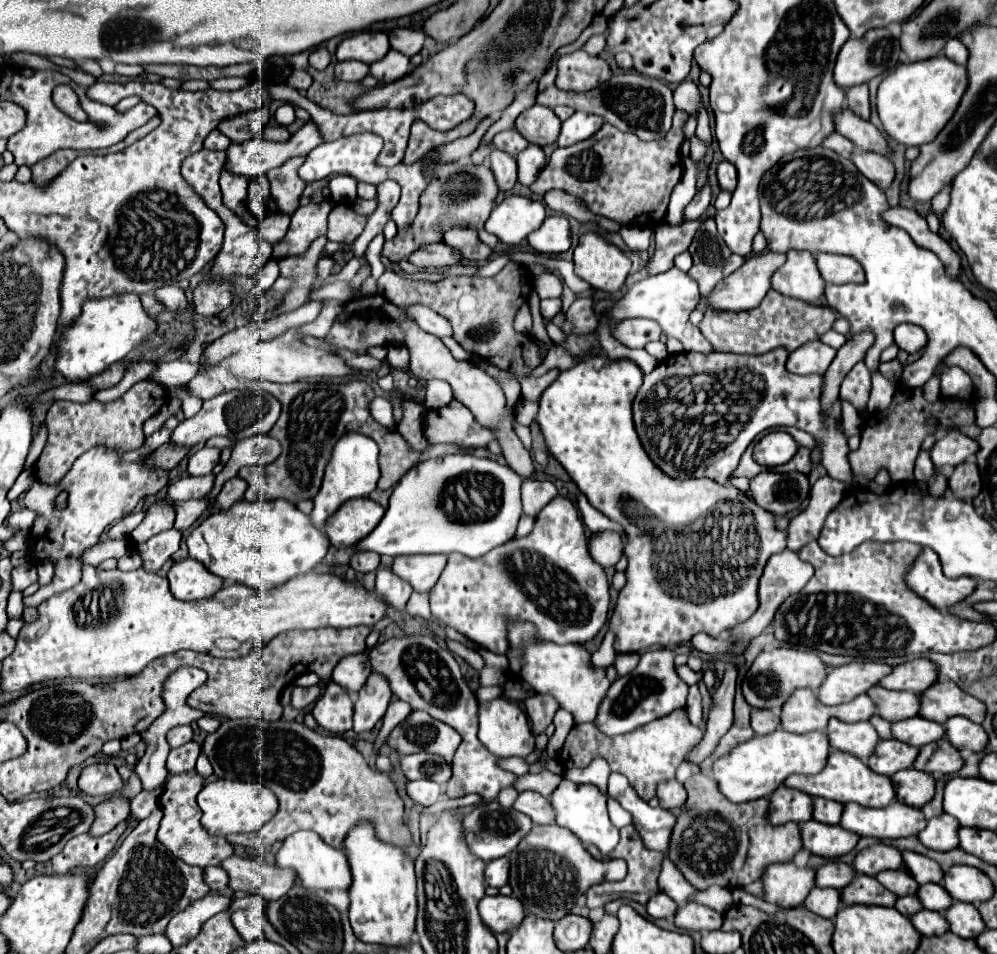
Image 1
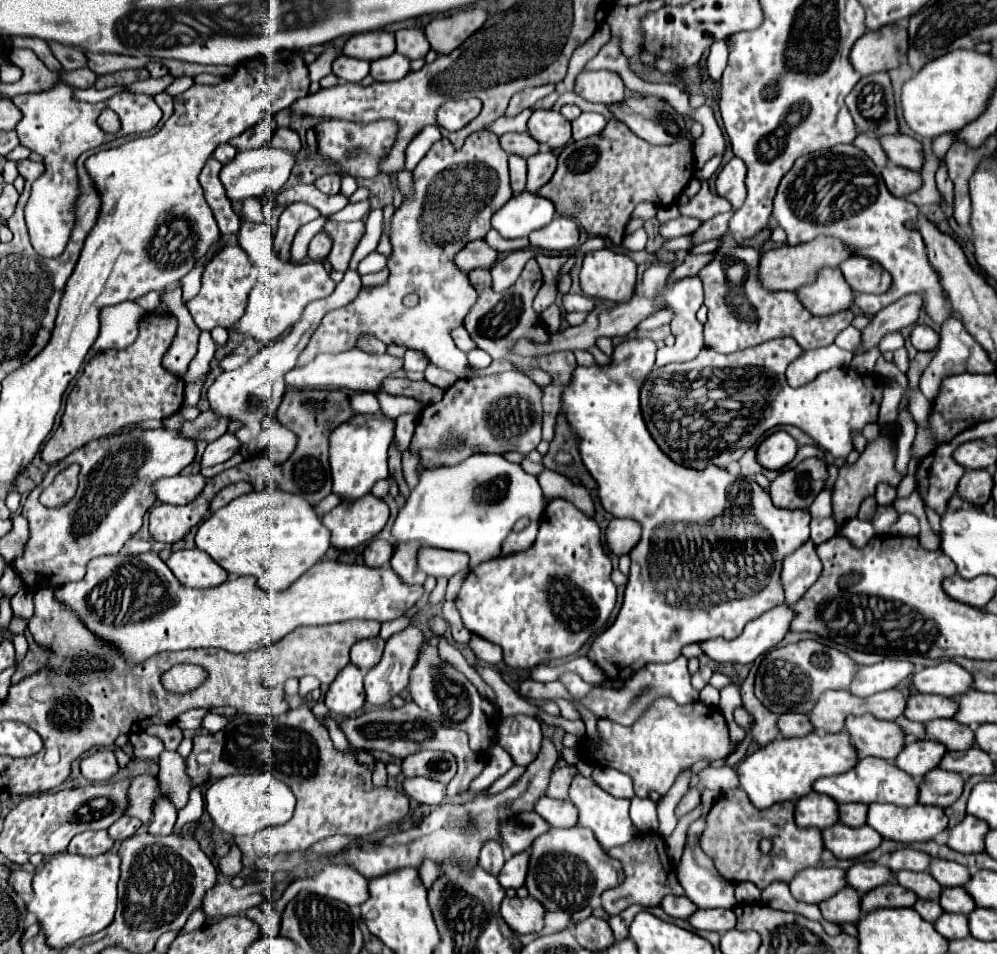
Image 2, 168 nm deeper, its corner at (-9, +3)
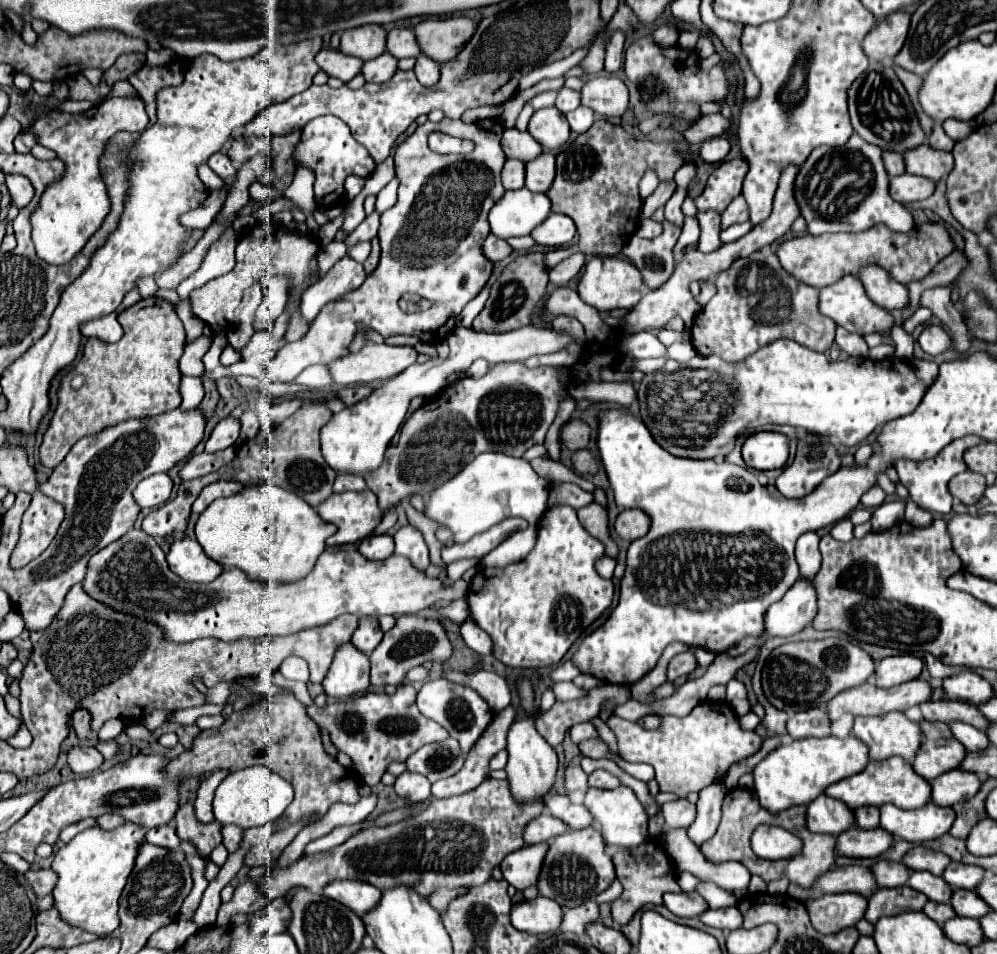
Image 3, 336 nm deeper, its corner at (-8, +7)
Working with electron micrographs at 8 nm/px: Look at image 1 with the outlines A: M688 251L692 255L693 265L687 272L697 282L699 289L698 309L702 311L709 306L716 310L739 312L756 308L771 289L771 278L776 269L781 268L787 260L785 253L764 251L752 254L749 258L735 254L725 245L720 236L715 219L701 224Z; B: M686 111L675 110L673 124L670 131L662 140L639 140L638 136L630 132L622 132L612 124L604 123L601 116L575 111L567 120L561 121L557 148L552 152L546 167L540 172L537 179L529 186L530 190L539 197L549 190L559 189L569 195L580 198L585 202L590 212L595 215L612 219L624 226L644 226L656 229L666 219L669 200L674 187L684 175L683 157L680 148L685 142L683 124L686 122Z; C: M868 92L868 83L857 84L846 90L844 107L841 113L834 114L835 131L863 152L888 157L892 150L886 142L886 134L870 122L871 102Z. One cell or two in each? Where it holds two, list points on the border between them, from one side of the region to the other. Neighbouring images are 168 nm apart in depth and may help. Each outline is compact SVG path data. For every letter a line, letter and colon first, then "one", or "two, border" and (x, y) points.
A: two, border (747, 259), (729, 275), (724, 277), (706, 298), (700, 298)
B: two, border (604, 123), (594, 134), (585, 139), (572, 145), (558, 147)
C: two, border (844, 106), (847, 106), (858, 116), (869, 121)

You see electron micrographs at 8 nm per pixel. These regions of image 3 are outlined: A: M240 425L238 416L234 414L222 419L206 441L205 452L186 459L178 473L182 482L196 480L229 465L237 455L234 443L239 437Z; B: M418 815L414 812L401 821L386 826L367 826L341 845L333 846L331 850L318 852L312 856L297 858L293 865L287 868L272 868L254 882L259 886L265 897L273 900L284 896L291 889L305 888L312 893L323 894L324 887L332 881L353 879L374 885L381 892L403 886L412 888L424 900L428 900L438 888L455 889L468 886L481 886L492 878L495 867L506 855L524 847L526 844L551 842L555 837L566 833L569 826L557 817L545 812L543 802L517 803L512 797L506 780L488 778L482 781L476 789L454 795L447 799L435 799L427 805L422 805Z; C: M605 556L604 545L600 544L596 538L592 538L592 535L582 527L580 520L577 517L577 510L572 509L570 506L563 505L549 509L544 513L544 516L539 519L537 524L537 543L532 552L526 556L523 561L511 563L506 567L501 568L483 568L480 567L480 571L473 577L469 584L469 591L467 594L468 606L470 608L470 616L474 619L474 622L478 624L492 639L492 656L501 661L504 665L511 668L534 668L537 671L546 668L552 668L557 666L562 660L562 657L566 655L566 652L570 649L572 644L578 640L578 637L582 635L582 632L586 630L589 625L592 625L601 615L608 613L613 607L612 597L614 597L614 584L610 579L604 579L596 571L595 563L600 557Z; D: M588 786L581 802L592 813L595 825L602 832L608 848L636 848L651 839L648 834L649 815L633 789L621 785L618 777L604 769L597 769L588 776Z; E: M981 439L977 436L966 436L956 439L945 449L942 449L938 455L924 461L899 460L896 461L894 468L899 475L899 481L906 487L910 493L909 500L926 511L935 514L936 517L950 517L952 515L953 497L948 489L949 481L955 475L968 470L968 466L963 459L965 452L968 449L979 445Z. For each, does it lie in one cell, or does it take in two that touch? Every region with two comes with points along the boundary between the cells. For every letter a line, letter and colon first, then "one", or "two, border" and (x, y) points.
A: two, border (233, 446), (230, 445), (213, 452), (205, 452)
B: two, border (545, 812), (541, 812), (523, 830), (523, 839), (527, 843)
C: one
D: two, border (620, 785), (608, 789), (589, 788)
E: one

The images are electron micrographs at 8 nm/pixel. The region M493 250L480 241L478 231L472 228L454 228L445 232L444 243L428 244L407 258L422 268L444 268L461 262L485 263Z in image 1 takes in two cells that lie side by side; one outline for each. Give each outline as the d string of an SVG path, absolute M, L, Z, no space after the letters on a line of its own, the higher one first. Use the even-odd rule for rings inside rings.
M454 228L445 232L444 243L461 252L465 263L485 263L493 250L480 241L478 231L472 228Z
M446 243L428 244L413 252L407 258L415 266L422 268L444 268L445 266L456 266L463 262L461 252Z

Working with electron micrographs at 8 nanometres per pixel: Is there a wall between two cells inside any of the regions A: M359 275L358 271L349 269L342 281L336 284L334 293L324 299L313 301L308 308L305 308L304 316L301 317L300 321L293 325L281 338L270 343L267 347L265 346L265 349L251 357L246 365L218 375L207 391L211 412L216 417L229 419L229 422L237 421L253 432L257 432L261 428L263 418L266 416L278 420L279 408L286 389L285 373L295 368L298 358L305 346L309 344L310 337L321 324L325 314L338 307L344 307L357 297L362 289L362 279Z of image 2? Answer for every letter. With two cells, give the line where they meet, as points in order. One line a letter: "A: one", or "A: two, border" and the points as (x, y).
A: one

